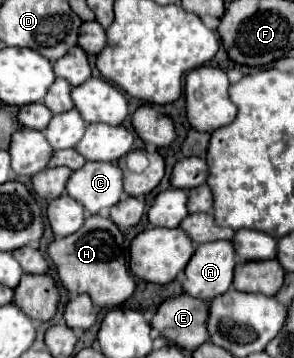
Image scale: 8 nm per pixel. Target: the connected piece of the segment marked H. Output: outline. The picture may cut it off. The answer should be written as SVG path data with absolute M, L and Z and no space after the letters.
M101 215L87 217L85 225L77 233L55 239L49 245L47 253L55 263L59 279L69 289L69 293L87 293L97 307L117 307L125 303L135 291L135 279L127 269L125 237L111 219L105 219Z

